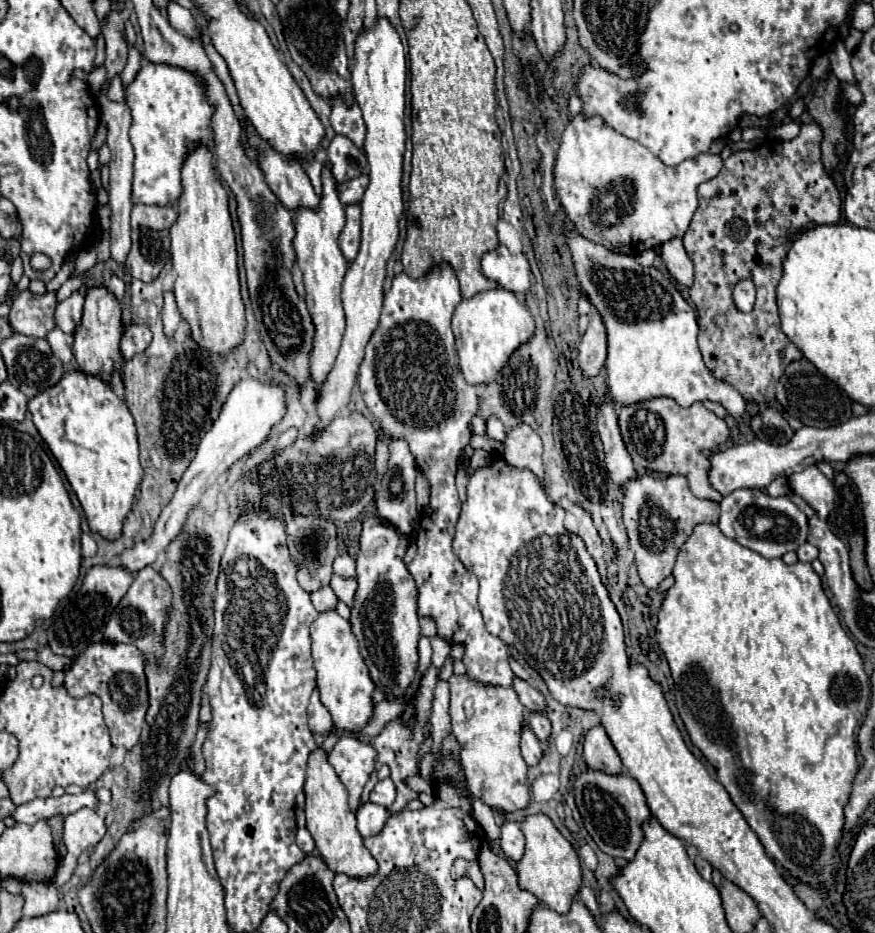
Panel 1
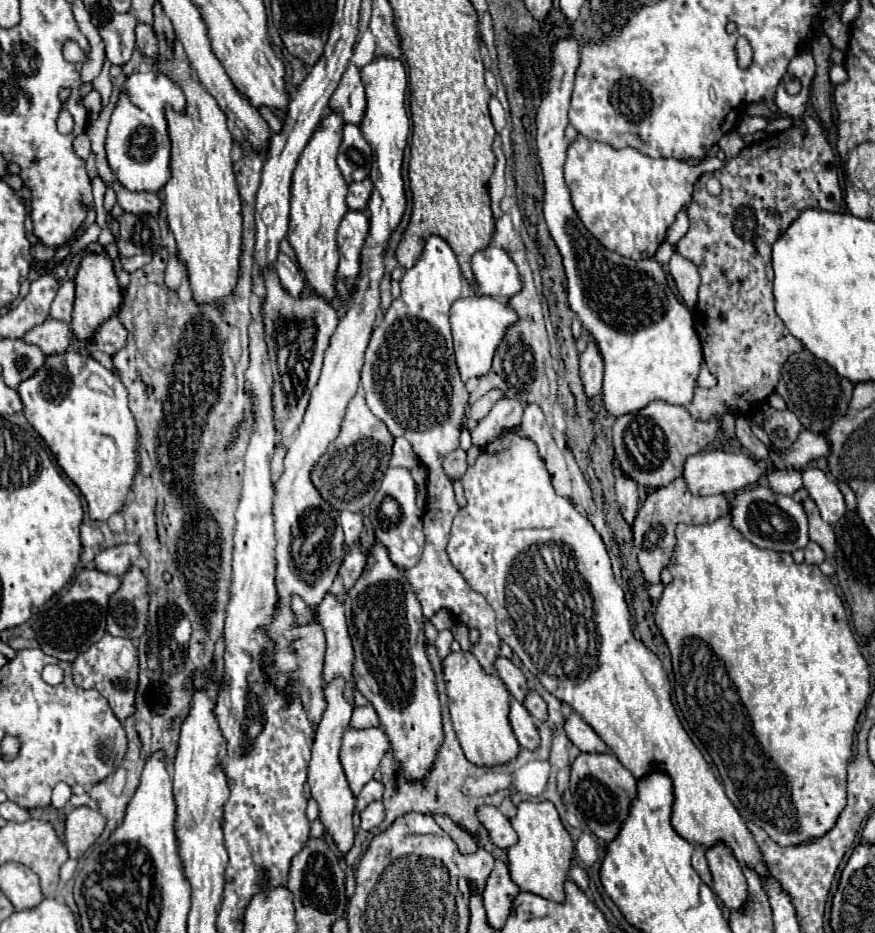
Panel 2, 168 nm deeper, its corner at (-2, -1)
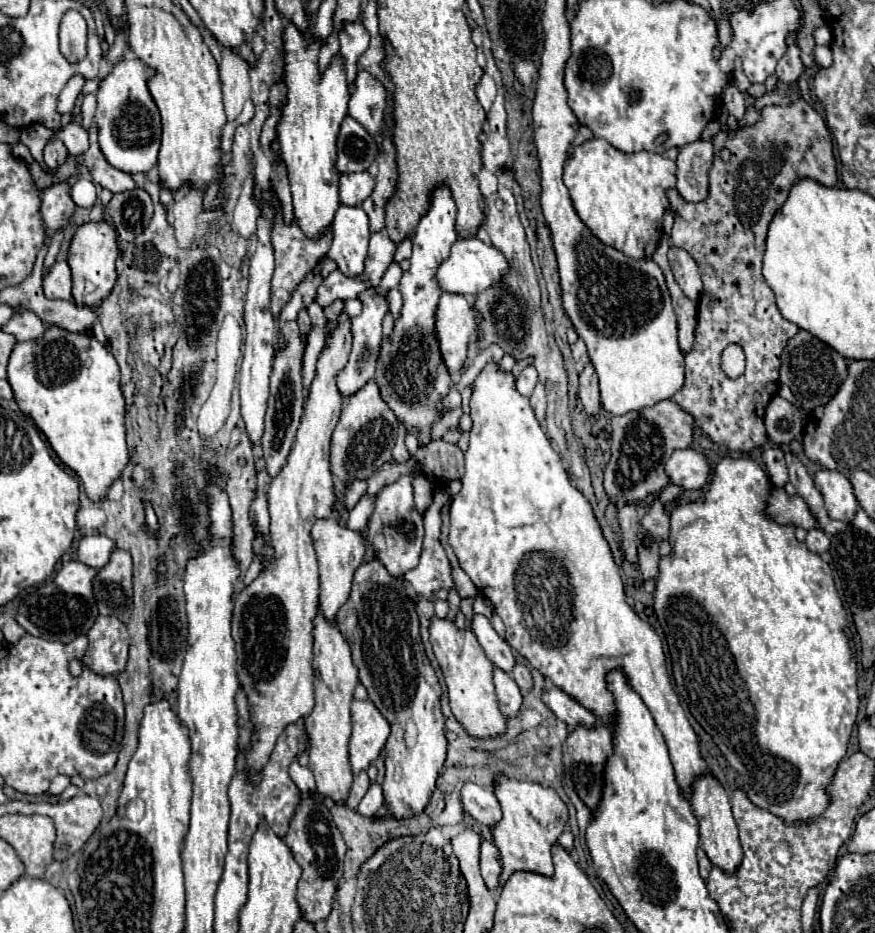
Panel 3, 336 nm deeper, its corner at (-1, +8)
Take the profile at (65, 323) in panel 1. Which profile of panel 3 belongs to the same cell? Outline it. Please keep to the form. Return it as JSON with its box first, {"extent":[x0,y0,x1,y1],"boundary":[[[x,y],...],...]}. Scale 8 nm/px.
{"extent":[44,260,72,300],"boundary":[[[56,260],[54,266],[44,276],[44,294],[46,298],[62,298],[70,300],[72,294],[72,280],[70,280],[70,268],[66,260]]]}

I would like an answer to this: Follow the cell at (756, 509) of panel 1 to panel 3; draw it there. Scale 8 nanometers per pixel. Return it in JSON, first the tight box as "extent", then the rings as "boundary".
{"extent":[766,488,818,530],"boundary":[[[772,488],[772,498],[768,502],[766,514],[778,524],[794,524],[802,526],[804,530],[818,528],[818,520],[814,518],[810,506],[800,496],[788,496],[784,488]]]}

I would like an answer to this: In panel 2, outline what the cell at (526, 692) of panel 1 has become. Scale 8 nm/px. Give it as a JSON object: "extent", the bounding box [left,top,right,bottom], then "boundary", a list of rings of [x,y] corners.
{"extent":[495,657,529,703],"boundary":[[[499,657],[497,663],[495,663],[495,667],[497,667],[497,671],[499,671],[501,681],[507,685],[509,693],[511,693],[519,703],[523,703],[523,699],[527,697],[529,687],[527,687],[527,679],[525,679],[525,675],[521,673],[521,669],[515,667],[515,665],[513,665],[509,659],[505,659],[505,657]]]}

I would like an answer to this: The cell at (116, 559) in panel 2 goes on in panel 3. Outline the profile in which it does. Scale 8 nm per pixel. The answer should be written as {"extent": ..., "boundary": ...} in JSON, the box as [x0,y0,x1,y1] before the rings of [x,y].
{"extent":[76,534,114,570],"boundary":[[[94,534],[94,536],[82,536],[76,548],[78,562],[98,570],[110,560],[110,552],[114,550],[114,542],[104,536],[104,534]]]}

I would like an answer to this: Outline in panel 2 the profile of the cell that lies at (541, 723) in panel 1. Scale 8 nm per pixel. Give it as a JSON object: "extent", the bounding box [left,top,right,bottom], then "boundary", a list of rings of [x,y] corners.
{"extent":[523,691,547,721],"boundary":[[[531,691],[527,695],[527,699],[525,699],[523,705],[531,713],[533,719],[539,719],[539,721],[545,721],[547,719],[547,705],[545,705],[545,701],[535,691]]]}

